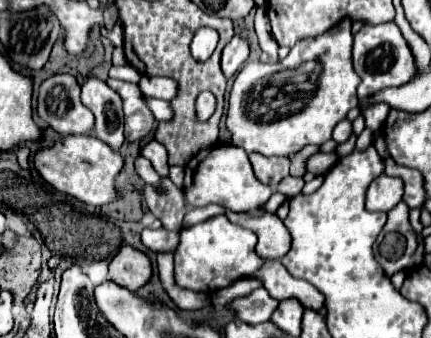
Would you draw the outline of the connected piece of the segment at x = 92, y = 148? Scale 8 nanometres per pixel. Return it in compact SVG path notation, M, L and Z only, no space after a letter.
M66 135L58 139L54 145L40 147L34 153L34 169L42 175L46 183L94 207L118 199L114 179L120 173L122 165L124 165L122 155L114 153L106 143L98 141L94 135Z

